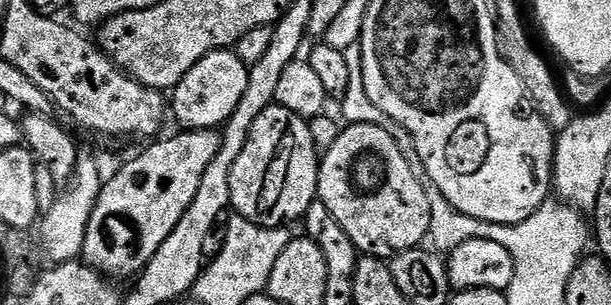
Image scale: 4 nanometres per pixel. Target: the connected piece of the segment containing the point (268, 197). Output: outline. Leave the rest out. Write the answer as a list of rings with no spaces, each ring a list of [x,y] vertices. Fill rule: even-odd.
[[[277,106],[266,108],[255,120],[248,134],[247,144],[231,170],[230,208],[248,222],[260,227],[281,228],[290,226],[293,220],[301,221],[306,215],[308,206],[318,195],[318,165],[320,153],[314,147],[310,126],[302,117],[292,114]]]

